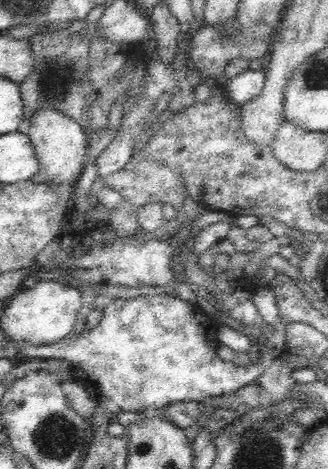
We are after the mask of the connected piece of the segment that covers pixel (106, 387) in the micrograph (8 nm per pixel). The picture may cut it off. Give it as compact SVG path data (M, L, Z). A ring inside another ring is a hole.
M176 293L160 295L150 294L136 299L114 298L110 304L103 309L101 321L99 321L95 327L84 329L78 334L73 332L71 336L67 336L55 343L51 343L51 345L29 345L29 347L23 347L23 349L21 349L21 356L31 357L33 360L39 361L47 361L48 359L69 361L72 366L71 380L77 382L81 387L84 387L85 391L91 397L94 397L98 403L102 403L104 407L108 409L108 412L112 413L114 416L116 416L117 413L121 413L121 411L143 411L152 409L156 412L162 407L178 401L197 401L199 403L204 403L205 397L209 395L217 397L231 394L234 391L240 390L241 387L245 387L248 383L255 381L257 376L261 376L263 374L263 371L266 369L266 365L261 364L260 362L250 362L247 366L237 367L237 365L234 365L229 361L222 361L216 353L221 344L216 336L216 333L217 324L214 321L214 317L203 312L202 304L193 304L183 301L183 299L180 299Z

